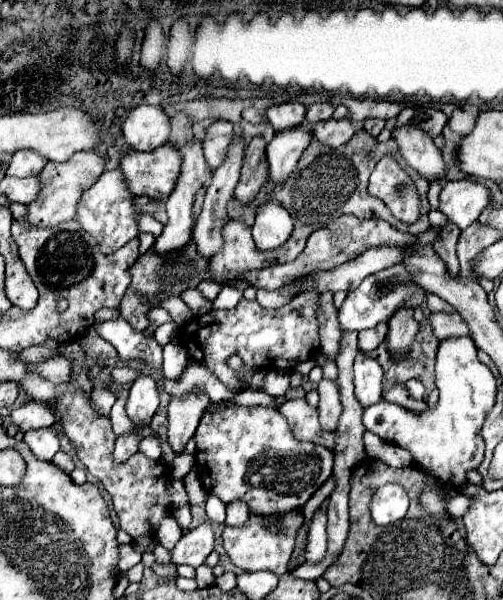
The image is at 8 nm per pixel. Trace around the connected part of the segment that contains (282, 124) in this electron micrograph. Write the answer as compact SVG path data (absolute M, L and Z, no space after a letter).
M288 102L288 104L272 106L266 112L266 116L268 116L268 120L270 120L270 124L274 126L276 132L302 124L304 114L306 114L306 106L302 106L300 102Z

